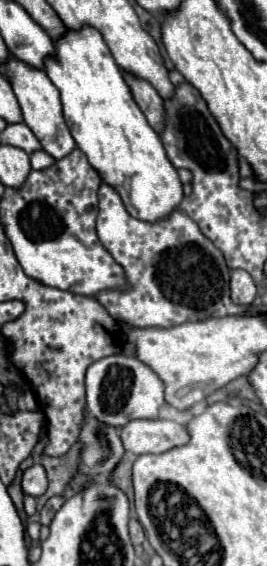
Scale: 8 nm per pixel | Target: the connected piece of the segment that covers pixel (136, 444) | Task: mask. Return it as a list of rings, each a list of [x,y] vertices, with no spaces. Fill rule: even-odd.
[[[132,420],[122,432],[122,444],[134,454],[160,454],[188,444],[188,428],[174,420]]]

